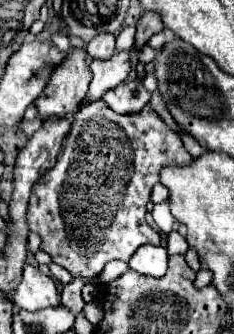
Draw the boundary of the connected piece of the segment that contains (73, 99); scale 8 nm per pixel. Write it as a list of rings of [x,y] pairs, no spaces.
[[[73,50],[69,52],[69,58],[57,66],[49,86],[35,100],[37,118],[65,118],[77,110],[81,100],[85,100],[87,86],[91,82],[91,70],[85,56],[85,50]]]

